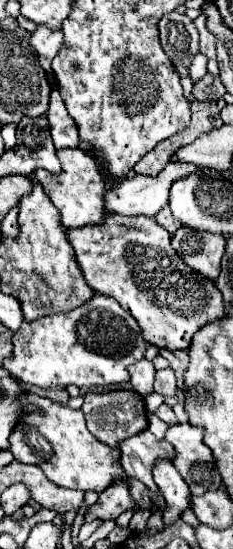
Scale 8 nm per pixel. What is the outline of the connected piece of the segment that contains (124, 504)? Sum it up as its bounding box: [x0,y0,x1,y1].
[84,483,134,521]

